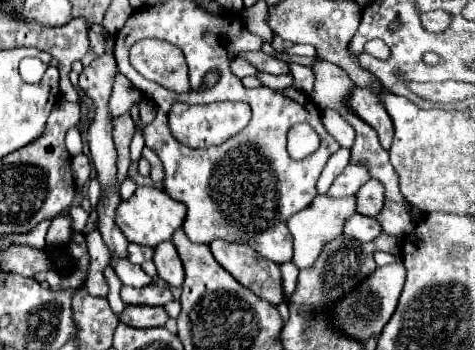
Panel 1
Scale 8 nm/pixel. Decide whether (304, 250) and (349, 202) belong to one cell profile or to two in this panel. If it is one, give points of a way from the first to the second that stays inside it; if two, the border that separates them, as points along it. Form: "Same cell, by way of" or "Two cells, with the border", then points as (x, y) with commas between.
Same cell, by way of (318, 225)

